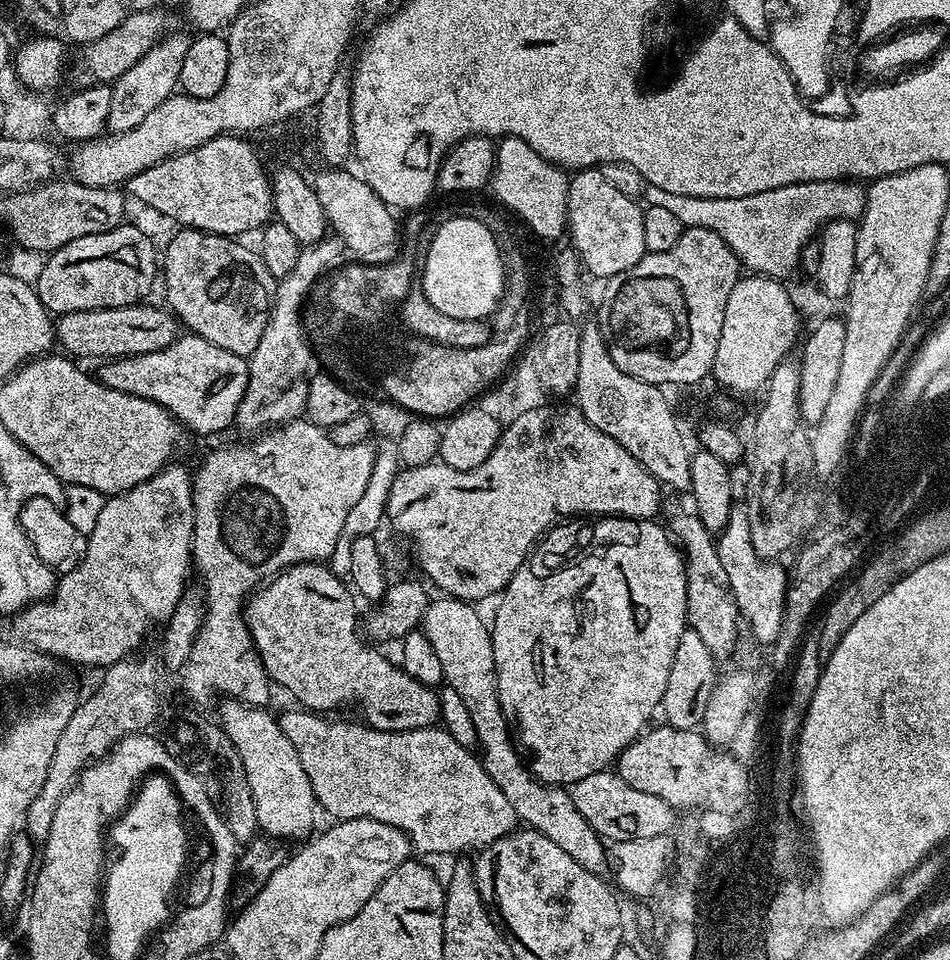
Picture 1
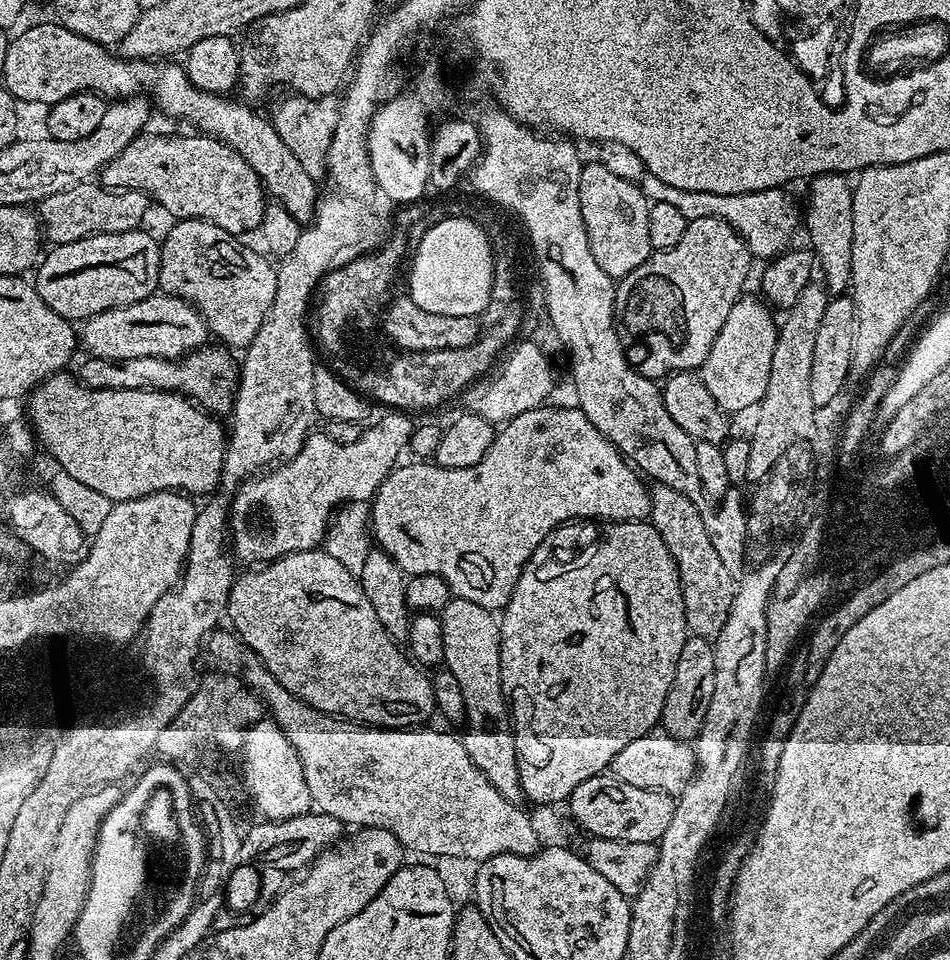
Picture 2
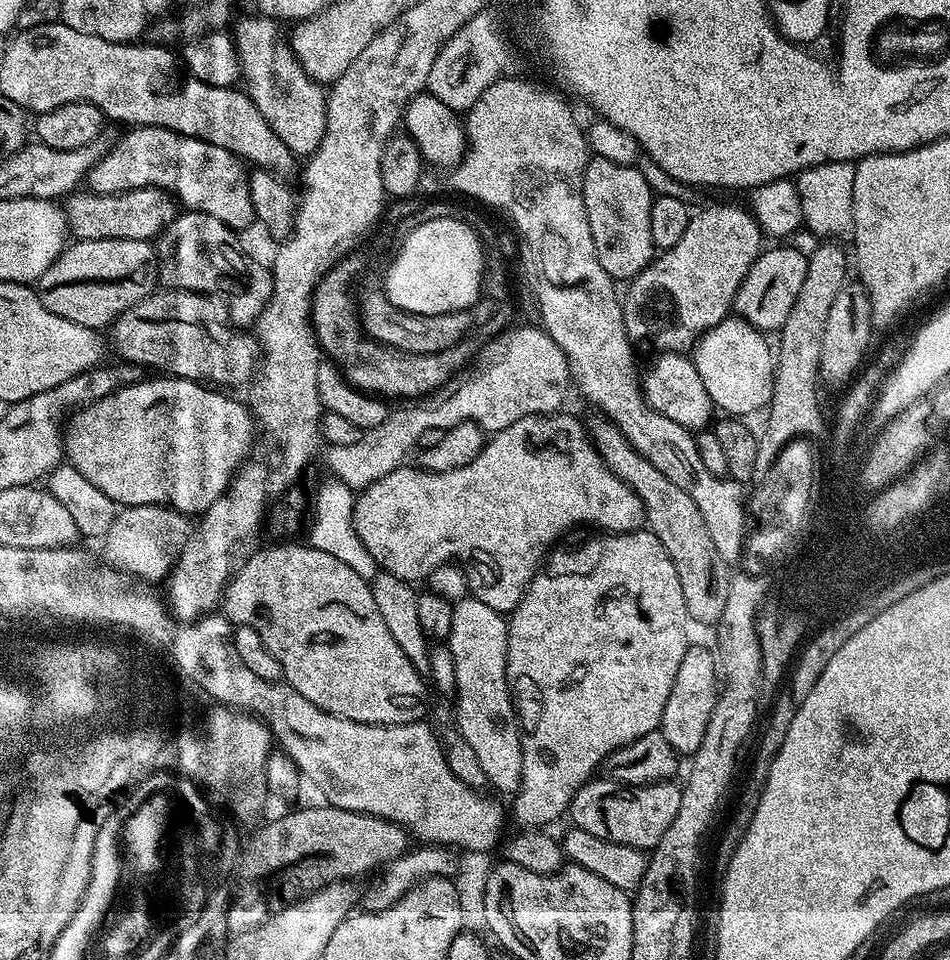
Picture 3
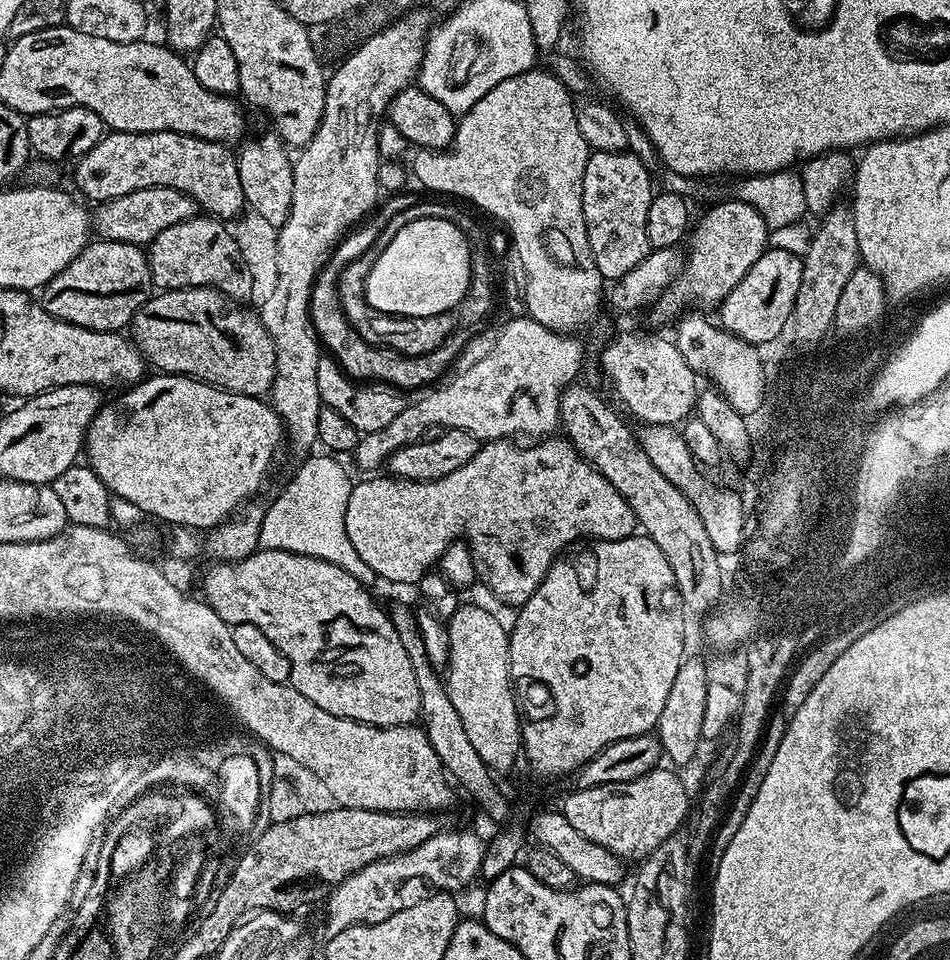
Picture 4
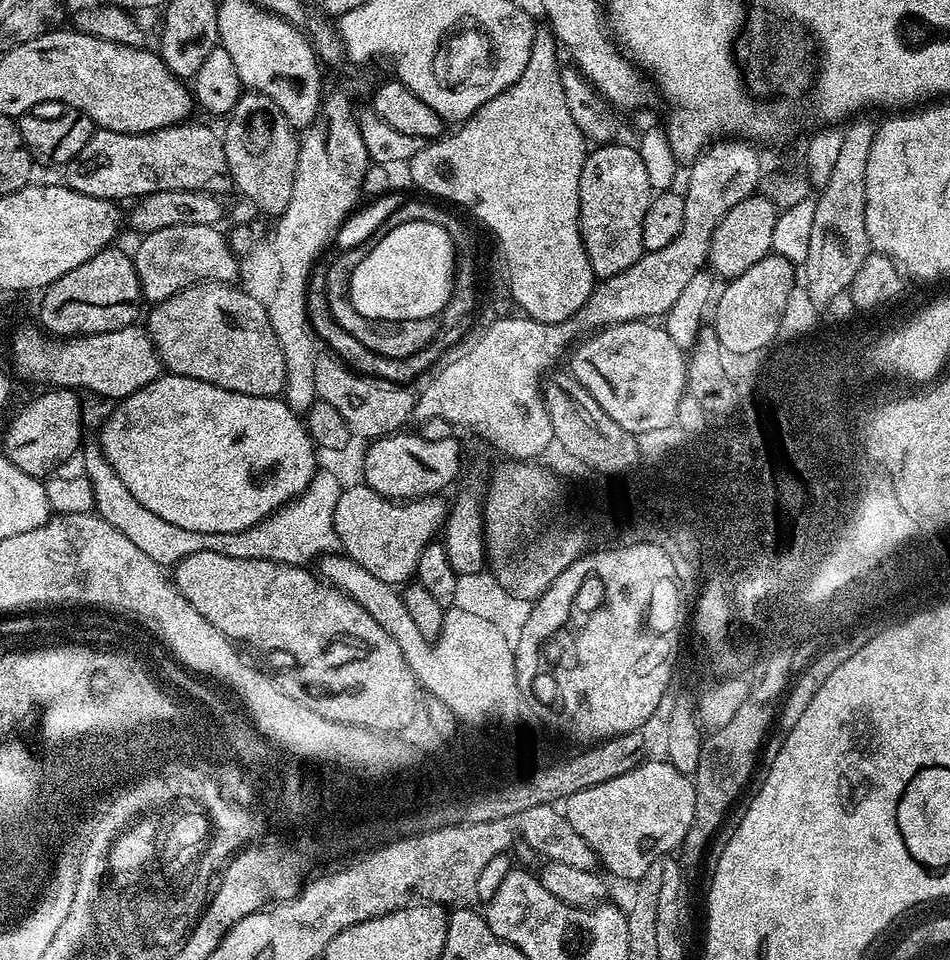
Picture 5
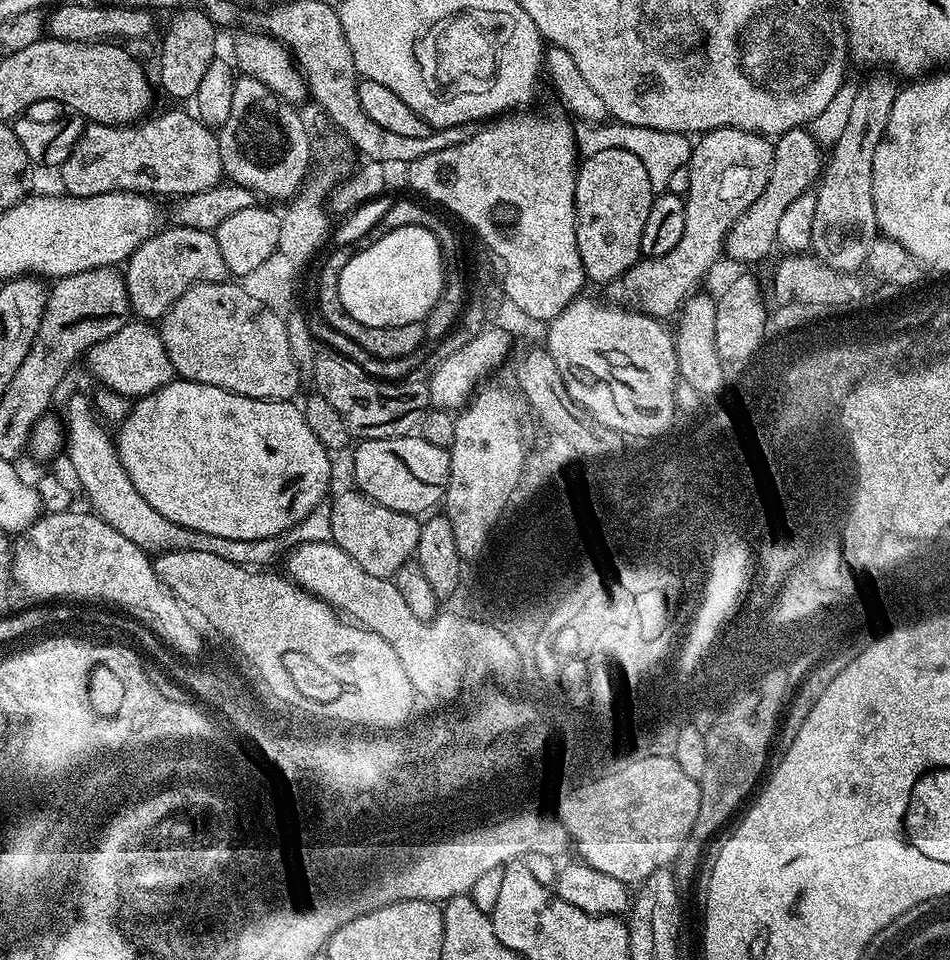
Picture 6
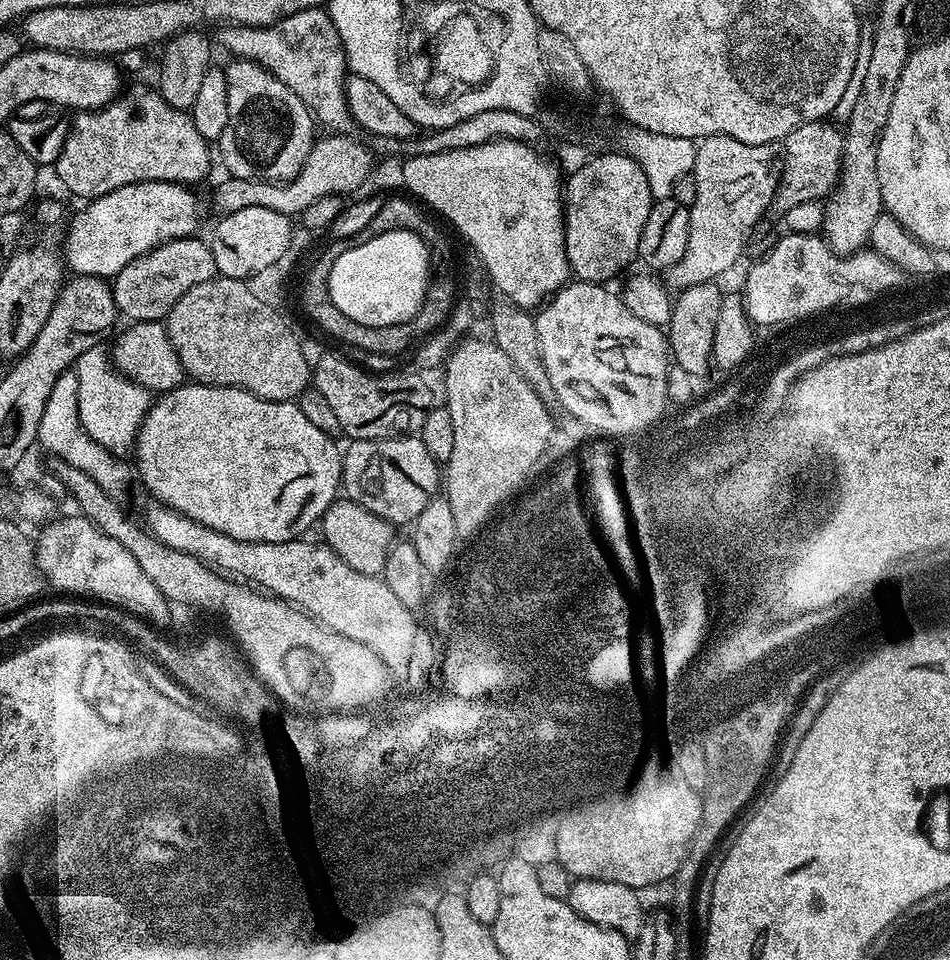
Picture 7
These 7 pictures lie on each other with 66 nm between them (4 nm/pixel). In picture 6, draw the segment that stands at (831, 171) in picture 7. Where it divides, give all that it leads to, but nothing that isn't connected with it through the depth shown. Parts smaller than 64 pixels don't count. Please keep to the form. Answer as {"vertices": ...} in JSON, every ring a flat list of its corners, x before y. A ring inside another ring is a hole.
{"vertices":[[807,127,791,128,775,137,772,150,772,173,766,190,762,190,754,206,744,211,742,218,738,218,729,230,726,256,732,260,745,260,746,263,752,264,755,260,762,259,771,248,773,250,777,239,778,222,781,221,786,206,800,195,807,193,819,181,825,163,825,153]]}

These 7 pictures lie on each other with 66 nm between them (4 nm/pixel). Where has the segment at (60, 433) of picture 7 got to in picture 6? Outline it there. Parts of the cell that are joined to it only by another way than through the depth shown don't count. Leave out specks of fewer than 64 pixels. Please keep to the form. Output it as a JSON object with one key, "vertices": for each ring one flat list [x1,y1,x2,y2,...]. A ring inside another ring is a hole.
{"vertices":[[80,400,72,404,68,412,68,428,66,424,66,456,68,452,68,464,76,475,82,491,88,495,91,511,100,516,118,534,123,534,134,542,147,554,159,554,161,552,173,552,174,550,206,550,210,554,218,554,218,558,226,558,235,564,245,566,268,566,279,550,281,541,276,538,269,540,227,540,226,538,214,538,210,534,202,534,190,530,186,526,178,526,170,523,138,490,134,490,134,482,130,482,130,474,126,474,126,466,116,453,116,445,111,435,100,432,98,425,92,421,94,412,91,407,84,408]]}

